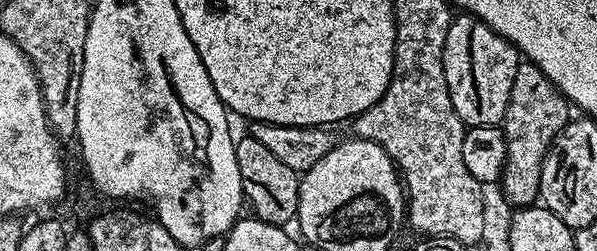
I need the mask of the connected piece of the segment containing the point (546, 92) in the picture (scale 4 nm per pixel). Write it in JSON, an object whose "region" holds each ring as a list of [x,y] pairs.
{"region":[[[519,62],[510,104],[501,124],[502,132],[506,134],[506,164],[502,170],[500,188],[512,202],[518,203],[514,205],[530,205],[539,198],[542,163],[552,146],[552,140],[562,132],[571,118],[571,104],[555,87],[554,82],[534,63]]]}

